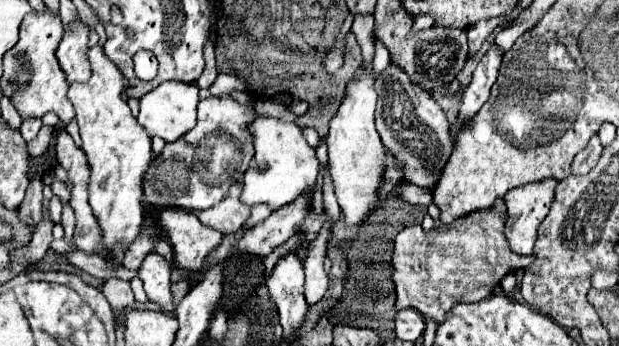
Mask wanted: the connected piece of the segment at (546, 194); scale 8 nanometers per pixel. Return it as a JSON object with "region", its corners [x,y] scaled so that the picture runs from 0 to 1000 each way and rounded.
{"region":[[[889,512],[817,558],[814,575],[824,621],[817,645],[817,685],[834,731],[859,731],[869,685],[869,650],[879,639],[889,592],[895,587],[895,535],[901,535],[901,517]]]}

